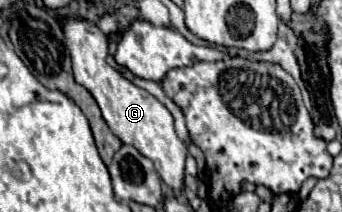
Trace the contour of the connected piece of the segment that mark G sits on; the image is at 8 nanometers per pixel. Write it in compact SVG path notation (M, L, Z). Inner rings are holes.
M64 19L64 35L68 41L68 49L72 57L72 69L76 81L86 87L96 103L102 109L102 117L108 123L110 131L126 145L136 147L144 157L154 163L160 179L172 189L184 189L184 163L186 163L186 145L178 139L174 131L174 119L170 111L146 89L132 85L124 79L116 69L106 63L108 55L108 37L88 21L80 19Z

